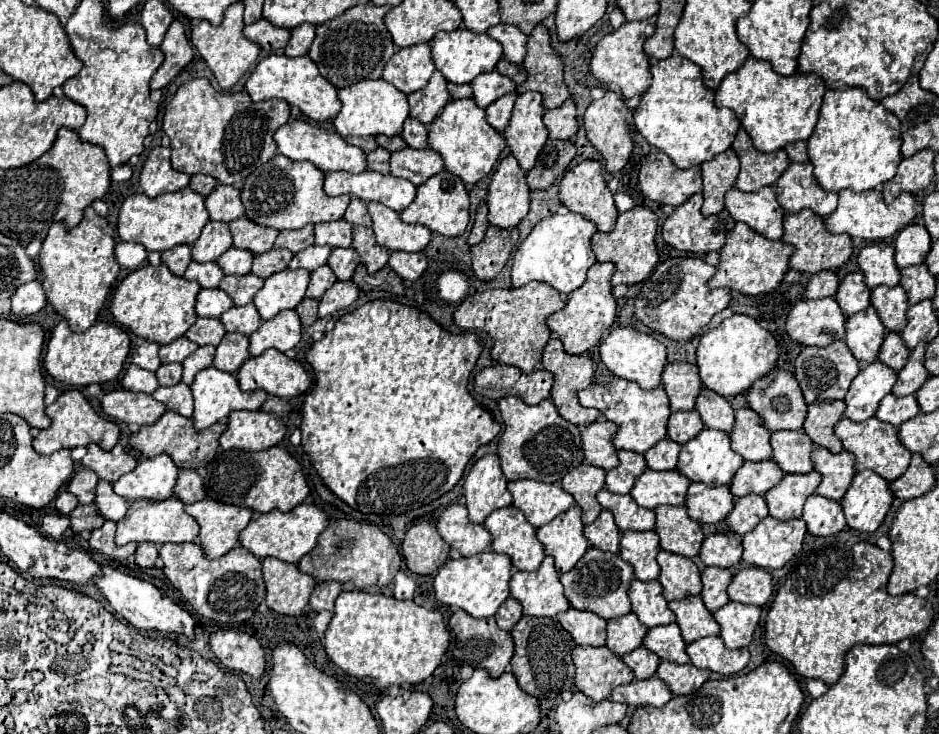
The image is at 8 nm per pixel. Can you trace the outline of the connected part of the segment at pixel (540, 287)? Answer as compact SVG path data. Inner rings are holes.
M530 282L524 288L510 290L486 290L482 294L468 296L454 312L454 322L462 330L482 330L494 338L492 358L500 364L510 364L532 372L542 362L542 350L552 332L546 326L546 318L566 306L562 294L546 282Z

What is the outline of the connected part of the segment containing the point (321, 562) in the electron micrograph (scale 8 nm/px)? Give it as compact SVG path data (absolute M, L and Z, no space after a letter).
M332 520L328 528L320 534L318 546L298 562L298 568L306 574L312 574L318 582L336 580L344 584L352 580L354 586L360 590L386 586L394 580L400 566L402 556L396 544L378 526L358 520Z

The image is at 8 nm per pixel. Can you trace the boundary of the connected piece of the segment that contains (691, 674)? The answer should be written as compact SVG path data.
M662 662L656 676L668 684L672 694L692 694L698 690L710 676L710 670L696 668L694 664L672 664Z

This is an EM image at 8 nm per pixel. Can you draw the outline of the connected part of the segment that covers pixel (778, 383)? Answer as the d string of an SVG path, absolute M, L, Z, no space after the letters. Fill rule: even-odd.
M774 368L770 374L766 374L766 378L760 378L758 382L754 382L754 386L750 388L750 392L746 392L746 396L752 402L750 406L764 418L764 426L768 426L768 430L776 432L776 430L800 430L802 428L808 406L804 402L798 380L794 378L792 372Z

